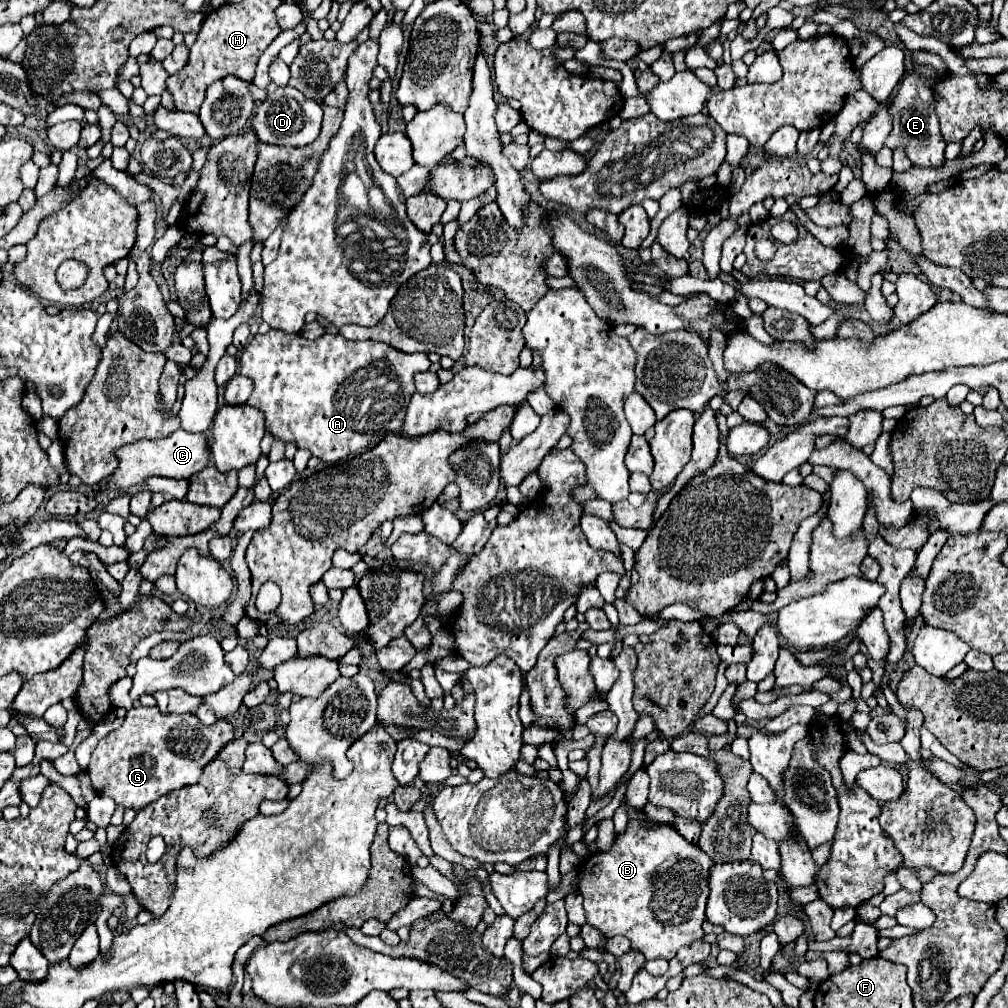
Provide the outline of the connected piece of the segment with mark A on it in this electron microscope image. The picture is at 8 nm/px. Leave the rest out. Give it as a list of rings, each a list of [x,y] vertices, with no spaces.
[[[270,330],[264,336],[256,334],[244,346],[238,372],[254,382],[254,390],[246,404],[266,414],[266,430],[276,440],[306,448],[322,462],[340,462],[368,452],[388,434],[402,430],[408,402],[416,392],[414,374],[426,372],[430,364],[426,354],[404,354],[374,340],[354,342],[340,334],[324,334],[318,340],[306,340],[302,334]]]

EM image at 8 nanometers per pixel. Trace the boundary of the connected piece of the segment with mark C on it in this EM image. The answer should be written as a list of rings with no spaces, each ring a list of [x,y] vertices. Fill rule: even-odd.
[[[182,428],[172,432],[166,438],[158,440],[140,440],[128,446],[122,446],[116,450],[118,466],[108,478],[108,490],[122,492],[130,486],[144,484],[150,476],[164,476],[164,478],[190,478],[198,474],[202,468],[206,468],[210,460],[210,452],[206,450],[206,436],[204,434],[192,434]]]

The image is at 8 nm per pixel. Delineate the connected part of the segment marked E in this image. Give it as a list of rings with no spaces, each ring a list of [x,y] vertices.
[[[910,70],[902,78],[898,96],[892,102],[892,116],[894,116],[894,128],[892,134],[884,140],[886,146],[888,148],[906,146],[908,158],[912,160],[914,166],[942,166],[946,142],[940,138],[938,118],[932,110],[932,86],[928,80],[922,78],[920,72]]]

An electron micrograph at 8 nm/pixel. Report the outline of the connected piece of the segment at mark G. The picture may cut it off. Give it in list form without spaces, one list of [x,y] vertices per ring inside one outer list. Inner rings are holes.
[[[138,706],[126,712],[120,728],[98,742],[86,772],[96,792],[108,794],[118,806],[138,812],[172,790],[198,784],[204,766],[232,740],[234,726],[226,720],[204,726],[192,714],[162,714],[158,706]]]

